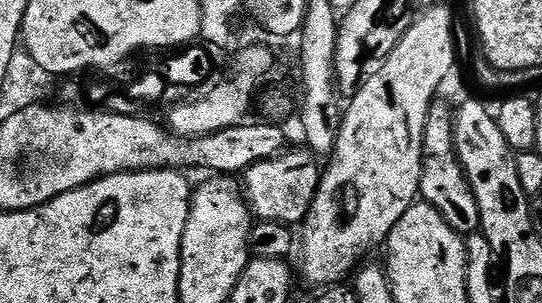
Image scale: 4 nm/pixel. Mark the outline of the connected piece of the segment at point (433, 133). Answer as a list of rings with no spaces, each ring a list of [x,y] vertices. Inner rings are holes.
[[[441,98],[431,104],[429,117],[426,120],[419,195],[425,203],[433,206],[444,217],[458,235],[471,235],[481,227],[479,204],[470,191],[470,183],[463,174],[462,164],[455,152],[453,109]]]

